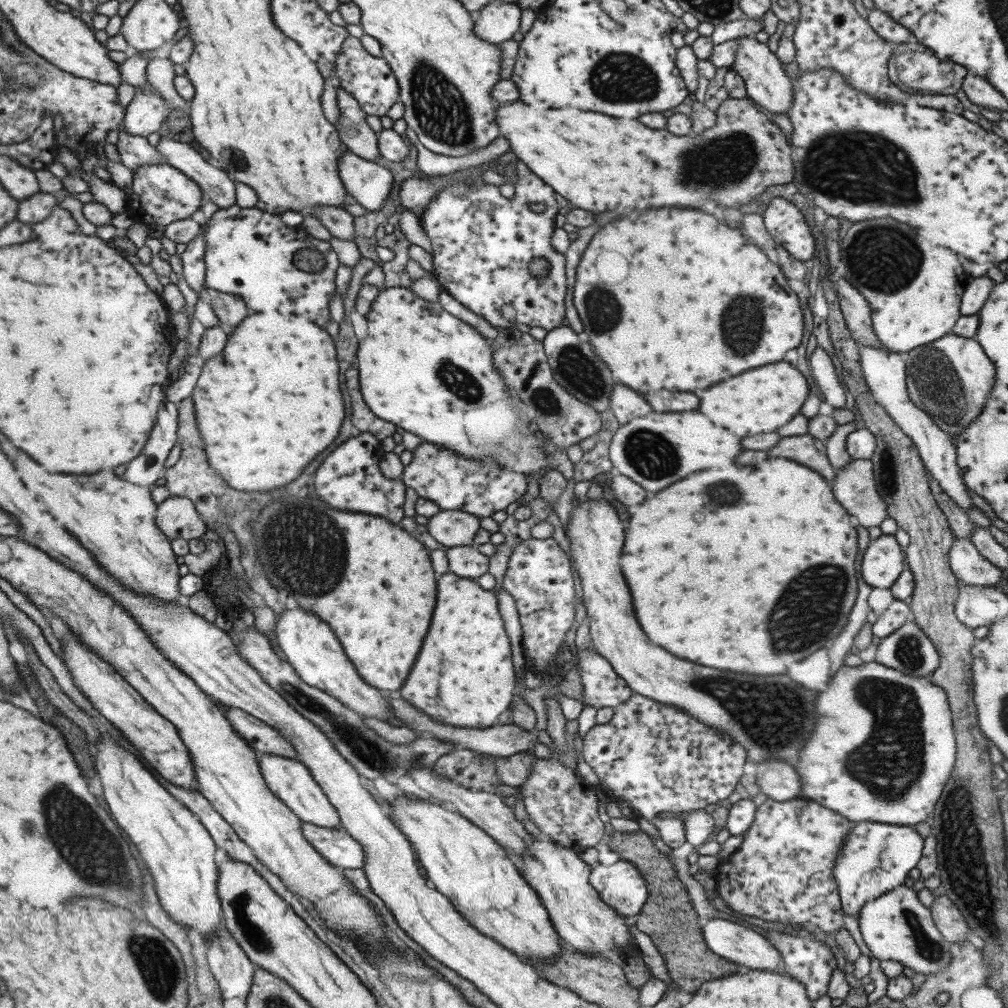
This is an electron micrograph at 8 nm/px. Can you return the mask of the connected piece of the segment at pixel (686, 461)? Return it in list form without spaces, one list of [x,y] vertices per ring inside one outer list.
[[[700,412],[650,413],[620,425],[609,448],[613,472],[627,476],[648,492],[660,492],[694,472],[730,466],[744,450],[738,436],[716,428]]]

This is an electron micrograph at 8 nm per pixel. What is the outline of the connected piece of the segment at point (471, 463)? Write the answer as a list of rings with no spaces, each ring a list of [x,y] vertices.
[[[422,440],[412,455],[412,461],[402,472],[403,483],[413,488],[418,496],[435,502],[442,511],[462,511],[486,518],[504,510],[526,493],[527,479],[522,472],[496,468],[488,458],[466,458],[426,440]]]

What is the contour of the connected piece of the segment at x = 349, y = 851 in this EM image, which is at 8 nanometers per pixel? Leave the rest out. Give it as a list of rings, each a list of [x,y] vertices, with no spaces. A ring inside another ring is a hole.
[[[302,822],[302,833],[314,850],[330,865],[344,869],[362,868],[366,864],[366,851],[345,829],[322,828],[317,824]]]

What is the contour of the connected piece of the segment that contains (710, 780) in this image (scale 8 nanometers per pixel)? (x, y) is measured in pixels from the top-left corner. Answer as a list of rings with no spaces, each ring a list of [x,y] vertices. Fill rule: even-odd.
[[[633,693],[624,704],[614,707],[610,722],[594,725],[581,737],[584,760],[596,773],[600,788],[611,801],[621,802],[623,799],[637,817],[646,818],[654,824],[662,841],[672,849],[687,842],[684,822],[678,820],[678,815],[727,800],[736,785],[741,783],[748,756],[742,744],[736,744],[718,730],[698,722],[694,716],[682,712],[682,708],[656,702],[638,693]]]

